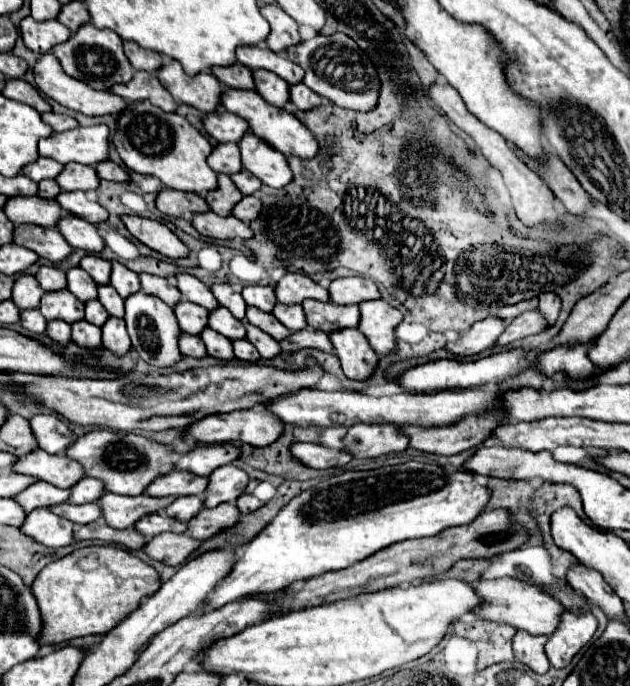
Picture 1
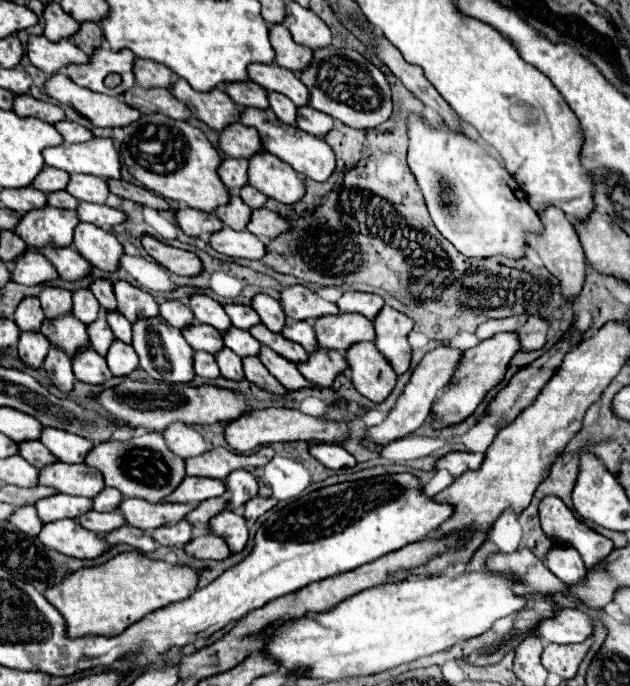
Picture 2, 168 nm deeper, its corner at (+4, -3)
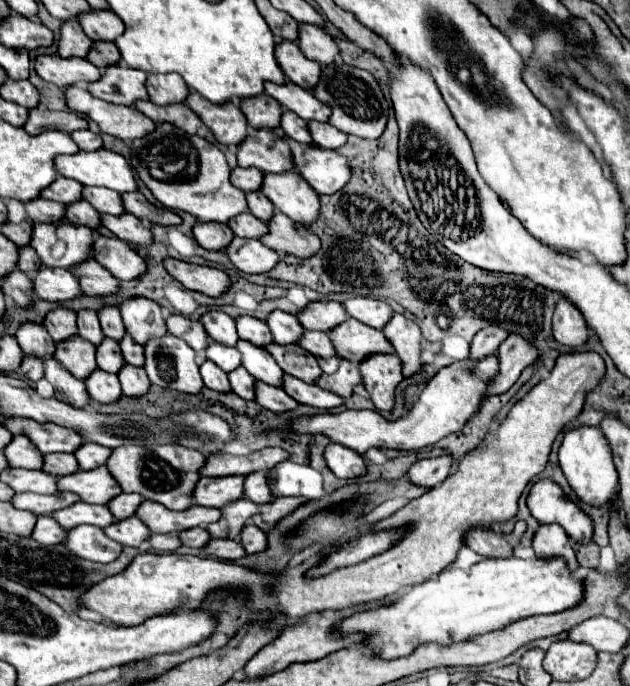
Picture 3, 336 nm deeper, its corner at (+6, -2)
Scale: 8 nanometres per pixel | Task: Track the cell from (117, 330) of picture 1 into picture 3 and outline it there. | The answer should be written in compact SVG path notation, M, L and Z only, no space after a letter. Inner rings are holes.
M124 364L118 370L118 380L120 380L122 392L126 396L142 396L142 394L146 394L146 390L150 386L150 380L148 380L144 368L134 368L130 364Z

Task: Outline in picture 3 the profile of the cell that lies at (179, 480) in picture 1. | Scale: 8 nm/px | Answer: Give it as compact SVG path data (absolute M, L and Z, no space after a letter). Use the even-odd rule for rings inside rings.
M244 476L224 478L200 478L194 486L194 504L222 508L224 504L242 498Z

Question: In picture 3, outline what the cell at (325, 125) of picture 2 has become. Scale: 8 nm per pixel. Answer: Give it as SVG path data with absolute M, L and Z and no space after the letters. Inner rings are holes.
M310 120L308 128L310 128L310 134L312 134L316 146L336 150L336 148L340 148L346 142L346 134L338 132L330 124L318 124L318 120Z

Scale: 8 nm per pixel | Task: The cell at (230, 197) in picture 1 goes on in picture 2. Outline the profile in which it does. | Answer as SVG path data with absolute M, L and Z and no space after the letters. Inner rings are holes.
M232 197L232 201L226 207L216 209L216 215L220 217L220 221L224 225L232 227L234 231L244 231L248 221L250 221L252 209L240 197Z

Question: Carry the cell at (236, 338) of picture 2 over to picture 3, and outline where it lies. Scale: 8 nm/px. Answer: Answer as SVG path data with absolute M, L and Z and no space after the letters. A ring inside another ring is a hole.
M238 340L236 350L242 356L242 366L258 380L272 384L272 386L282 386L282 368L278 368L274 356L266 352L264 348L258 348L250 344L248 340Z

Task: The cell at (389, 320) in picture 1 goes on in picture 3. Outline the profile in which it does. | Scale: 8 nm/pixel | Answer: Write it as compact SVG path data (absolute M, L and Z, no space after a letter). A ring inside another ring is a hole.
M394 314L386 328L382 328L390 344L394 346L394 352L402 360L402 374L412 376L420 370L422 358L420 358L420 328L414 320L404 318L402 314Z

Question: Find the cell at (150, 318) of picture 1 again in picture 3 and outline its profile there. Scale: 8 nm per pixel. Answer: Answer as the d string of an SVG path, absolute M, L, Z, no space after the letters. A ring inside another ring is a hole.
M170 332L160 338L150 338L144 344L144 352L144 370L152 384L190 394L200 392L200 388L204 386L194 350Z

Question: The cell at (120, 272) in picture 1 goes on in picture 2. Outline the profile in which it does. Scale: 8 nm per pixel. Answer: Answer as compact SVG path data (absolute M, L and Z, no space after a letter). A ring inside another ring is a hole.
M118 281L114 283L114 293L118 299L118 311L130 323L136 323L138 319L150 319L150 317L160 315L158 303L144 289L138 289L126 281Z

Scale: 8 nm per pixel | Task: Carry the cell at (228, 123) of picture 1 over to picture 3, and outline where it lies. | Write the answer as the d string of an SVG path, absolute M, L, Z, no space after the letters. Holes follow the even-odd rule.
M256 130L254 136L236 146L238 166L254 166L262 172L292 170L292 156L288 144L272 130Z

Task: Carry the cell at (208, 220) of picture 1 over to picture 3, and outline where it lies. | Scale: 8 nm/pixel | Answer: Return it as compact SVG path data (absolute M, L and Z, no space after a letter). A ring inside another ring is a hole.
M234 238L230 246L224 250L230 262L246 274L262 274L274 268L278 262L278 254L266 248L260 240L238 240Z

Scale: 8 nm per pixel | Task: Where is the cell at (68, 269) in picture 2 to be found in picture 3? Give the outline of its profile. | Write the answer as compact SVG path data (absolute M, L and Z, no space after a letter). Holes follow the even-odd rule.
M86 260L86 264L70 268L70 272L78 278L82 292L88 296L106 296L116 292L116 288L120 286L120 282L96 260Z

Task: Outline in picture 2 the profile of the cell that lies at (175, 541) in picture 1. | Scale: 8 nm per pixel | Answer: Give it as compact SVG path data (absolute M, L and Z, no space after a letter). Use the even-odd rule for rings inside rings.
M212 533L192 539L184 549L186 549L188 555L192 555L196 559L216 559L216 561L220 561L220 559L226 559L226 557L232 555L228 543L222 537L212 535Z

